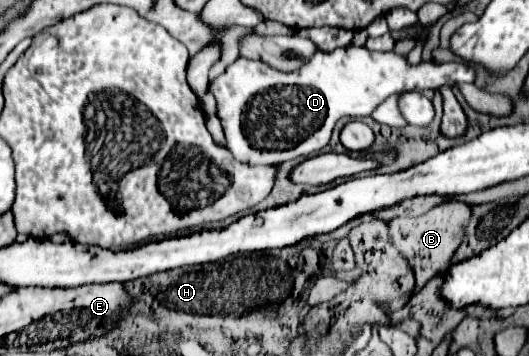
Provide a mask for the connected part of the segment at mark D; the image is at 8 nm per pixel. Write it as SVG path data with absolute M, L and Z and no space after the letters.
M345 47L345 49L335 49L335 51L317 51L303 69L295 73L283 73L275 71L263 61L251 61L245 57L239 57L235 65L227 67L223 75L219 75L211 89L217 99L217 109L219 109L219 119L225 131L227 139L227 149L233 153L233 157L241 163L251 163L251 165L275 165L281 161L297 159L297 157L307 157L317 151L321 151L333 133L333 127L337 119L341 117L367 117L373 113L373 109L385 101L389 95L401 93L401 91L419 91L419 89L437 89L439 85L453 85L453 83L473 83L475 81L475 69L469 67L467 63L443 63L443 65L433 65L421 61L419 65L411 65L407 57L387 51L369 51L365 47Z

